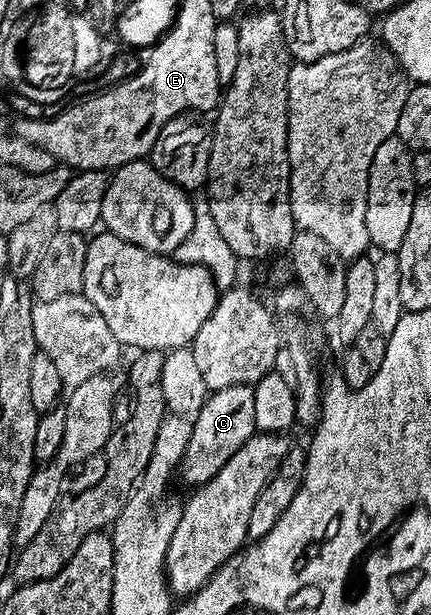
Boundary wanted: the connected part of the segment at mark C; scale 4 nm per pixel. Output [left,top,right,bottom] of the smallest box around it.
[178,385,256,488]

